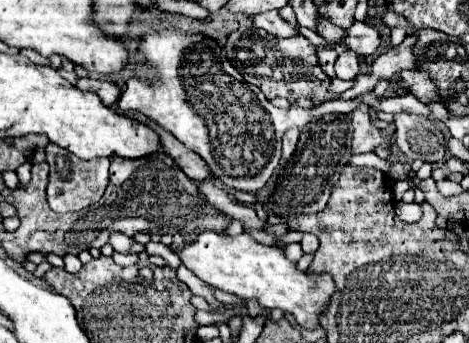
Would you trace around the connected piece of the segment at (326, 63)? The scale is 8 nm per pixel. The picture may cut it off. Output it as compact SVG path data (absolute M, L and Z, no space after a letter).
M322 48L322 50L318 50L318 58L320 58L322 70L324 70L330 78L336 78L336 72L334 72L334 62L336 62L336 58L338 58L336 50L332 50L332 48Z

